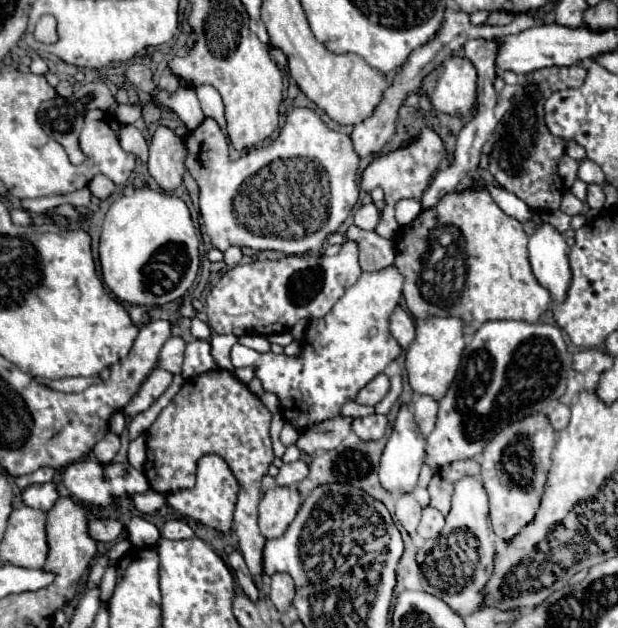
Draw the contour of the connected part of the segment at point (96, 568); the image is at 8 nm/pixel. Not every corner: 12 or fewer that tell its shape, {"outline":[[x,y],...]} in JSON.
{"outline":[[99,556],[93,564],[87,588],[95,588],[107,568],[107,558]]}

